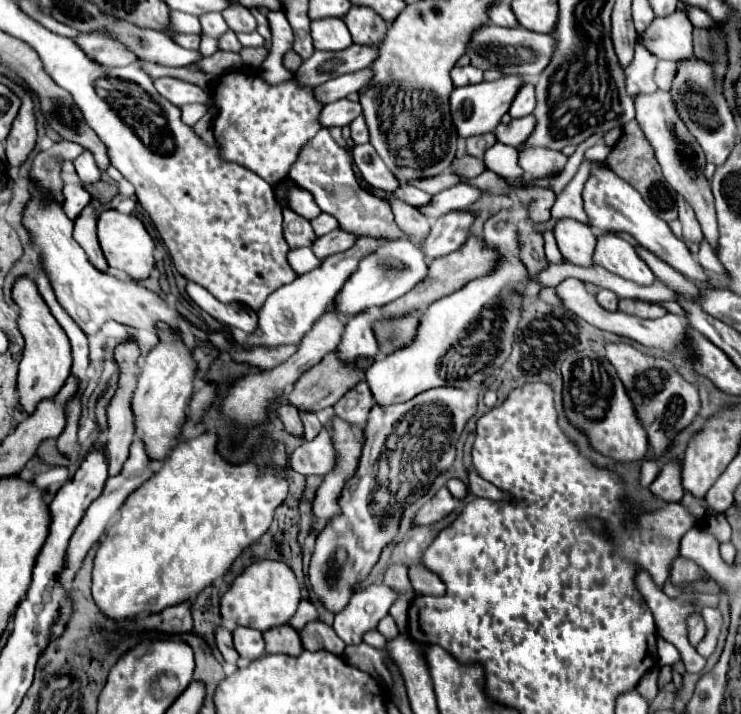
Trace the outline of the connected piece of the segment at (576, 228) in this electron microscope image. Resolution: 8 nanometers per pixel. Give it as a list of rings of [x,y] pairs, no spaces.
[[[561,218],[555,224],[557,246],[567,262],[579,266],[591,266],[593,250],[595,250],[595,234],[583,222],[575,222],[573,218]]]

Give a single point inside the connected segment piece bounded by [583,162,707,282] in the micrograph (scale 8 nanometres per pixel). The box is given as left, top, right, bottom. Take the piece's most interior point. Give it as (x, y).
(612, 205)

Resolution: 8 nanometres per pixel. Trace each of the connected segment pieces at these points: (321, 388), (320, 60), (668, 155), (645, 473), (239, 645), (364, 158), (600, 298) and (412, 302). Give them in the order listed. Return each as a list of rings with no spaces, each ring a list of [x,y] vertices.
[[[331,352],[331,354],[327,354],[317,366],[313,366],[313,368],[309,368],[305,374],[301,374],[301,378],[295,382],[291,394],[287,396],[287,402],[289,402],[291,406],[295,406],[299,412],[319,412],[319,410],[323,410],[323,408],[331,408],[331,406],[335,406],[335,404],[339,402],[339,398],[341,398],[347,390],[351,390],[357,382],[363,380],[363,374],[365,374],[367,366],[369,366],[369,364],[367,364],[365,360],[353,364],[353,366],[345,366],[345,364]]]
[[[353,44],[341,52],[315,52],[299,66],[299,72],[295,72],[295,80],[299,86],[315,88],[329,78],[369,68],[377,58],[377,52],[379,50],[373,46],[369,48],[359,44]]]
[[[657,90],[655,94],[647,94],[647,96],[639,96],[635,100],[635,110],[637,116],[635,120],[639,122],[647,142],[653,146],[655,150],[655,158],[661,164],[663,176],[665,180],[673,186],[675,192],[679,192],[695,210],[697,220],[701,224],[703,236],[709,238],[711,246],[717,246],[717,218],[715,218],[715,204],[713,204],[713,194],[711,194],[711,184],[709,180],[705,180],[703,168],[705,168],[705,154],[699,148],[699,144],[695,142],[695,138],[689,134],[689,130],[685,128],[683,120],[679,118],[669,92],[665,90]]]
[[[647,460],[643,466],[641,466],[641,486],[649,486],[657,474],[659,474],[661,466],[655,462],[655,460]]]
[[[237,626],[233,630],[233,642],[235,642],[235,650],[239,652],[241,658],[257,660],[265,654],[265,642],[263,642],[263,636],[259,630]]]
[[[363,144],[355,148],[355,164],[363,178],[373,186],[381,190],[397,190],[399,182],[393,176],[393,172],[385,166],[385,162],[375,154],[371,144]]]
[[[601,290],[601,292],[597,294],[597,302],[599,302],[603,308],[615,312],[615,310],[617,310],[617,302],[619,302],[619,296],[613,294],[611,290]]]
[[[469,236],[467,242],[455,250],[453,254],[447,254],[447,256],[441,256],[437,260],[431,262],[429,266],[429,272],[427,276],[423,278],[421,284],[417,284],[409,294],[405,294],[403,298],[397,298],[395,302],[391,302],[389,306],[383,308],[383,316],[387,318],[393,318],[393,316],[401,316],[401,314],[407,314],[411,310],[425,310],[429,308],[433,302],[437,302],[439,298],[447,296],[447,294],[453,294],[457,290],[461,290],[461,286],[465,286],[467,282],[471,282],[473,278],[483,278],[485,274],[491,274],[495,268],[497,268],[497,250],[489,248],[489,246],[483,246],[483,238],[473,238]]]

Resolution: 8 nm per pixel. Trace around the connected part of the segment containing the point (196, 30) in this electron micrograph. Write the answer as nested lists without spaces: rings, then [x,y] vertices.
[[[171,12],[171,30],[173,32],[191,32],[191,34],[201,34],[201,24],[199,18],[193,14],[185,14],[185,12]]]

